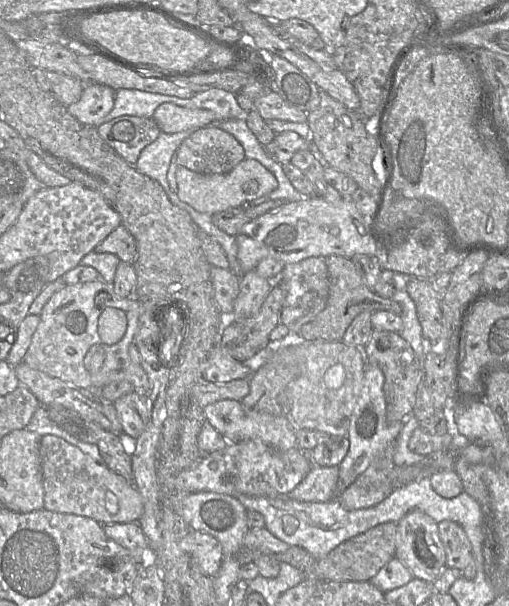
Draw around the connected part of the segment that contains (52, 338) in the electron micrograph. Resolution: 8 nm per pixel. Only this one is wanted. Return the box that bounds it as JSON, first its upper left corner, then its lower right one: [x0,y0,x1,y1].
[23,279,151,397]

